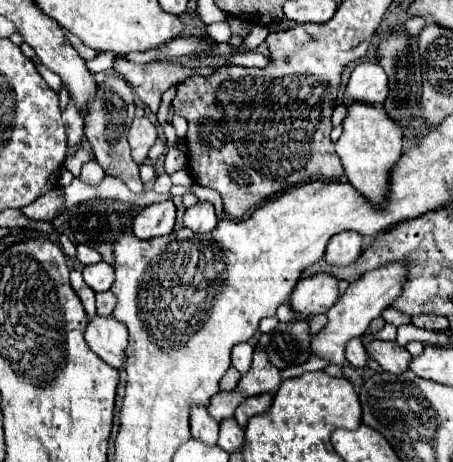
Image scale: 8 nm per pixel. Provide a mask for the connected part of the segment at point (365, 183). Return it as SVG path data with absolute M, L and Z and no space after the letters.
M354 101L348 105L348 115L342 123L344 133L336 141L336 153L342 159L348 181L374 205L382 205L388 193L388 175L402 155L402 127L386 117L386 111L376 105Z

